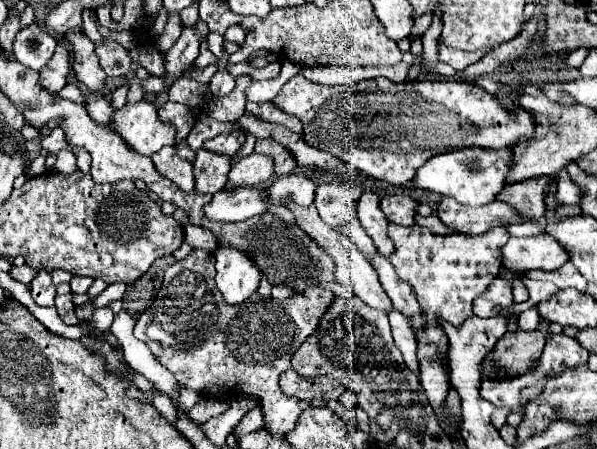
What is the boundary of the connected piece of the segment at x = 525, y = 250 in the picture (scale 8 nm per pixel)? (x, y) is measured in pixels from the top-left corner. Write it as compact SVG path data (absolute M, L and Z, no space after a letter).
M537 234L509 238L509 242L501 248L501 260L507 270L527 272L533 268L557 270L569 262L569 256L551 234Z

